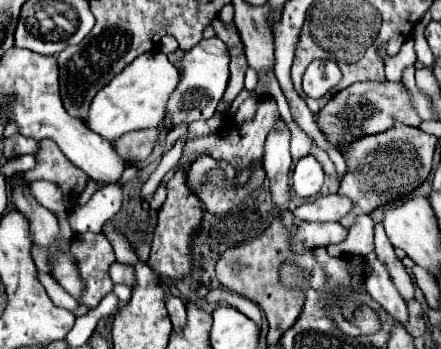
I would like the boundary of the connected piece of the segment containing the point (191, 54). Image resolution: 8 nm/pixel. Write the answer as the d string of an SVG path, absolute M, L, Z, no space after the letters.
M218 37L212 39L202 39L198 45L194 45L192 49L184 51L184 57L180 59L178 71L180 71L180 81L176 85L176 89L172 91L168 103L166 103L166 113L164 113L164 121L170 121L172 125L166 127L162 125L166 131L168 129L176 129L182 123L190 123L196 119L210 119L222 99L222 93L226 89L228 83L228 49L224 47L224 43Z

